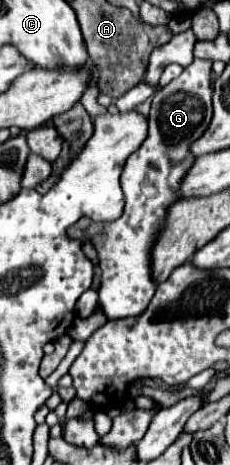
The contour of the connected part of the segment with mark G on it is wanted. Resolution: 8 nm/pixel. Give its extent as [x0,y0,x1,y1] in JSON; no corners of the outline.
[88,58,212,318]

